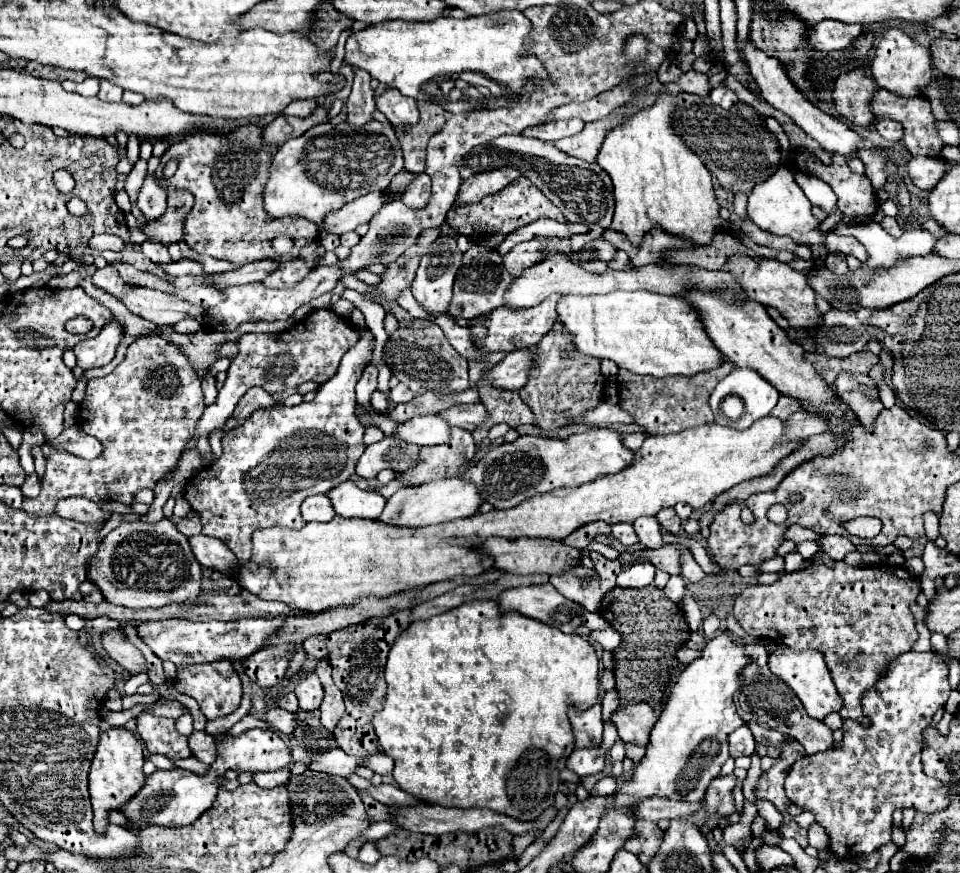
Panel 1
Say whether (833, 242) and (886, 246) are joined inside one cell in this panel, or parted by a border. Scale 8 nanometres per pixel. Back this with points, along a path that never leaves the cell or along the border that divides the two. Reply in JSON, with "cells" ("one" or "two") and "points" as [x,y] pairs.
{"cells":"two","points":[[832,232],[835,235],[856,237],[864,245],[869,255],[869,259],[865,260],[864,264]]}

